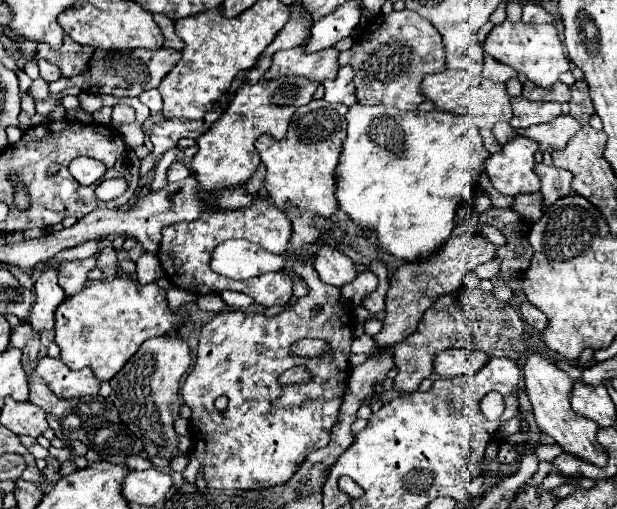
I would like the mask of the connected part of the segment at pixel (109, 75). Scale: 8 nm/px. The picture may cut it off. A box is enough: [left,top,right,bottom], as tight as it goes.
[49,48,181,98]

